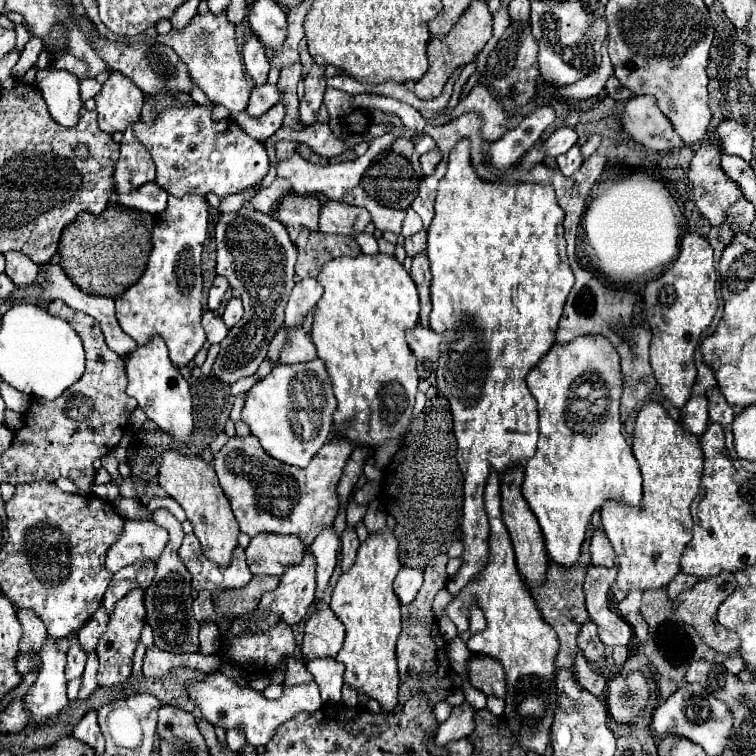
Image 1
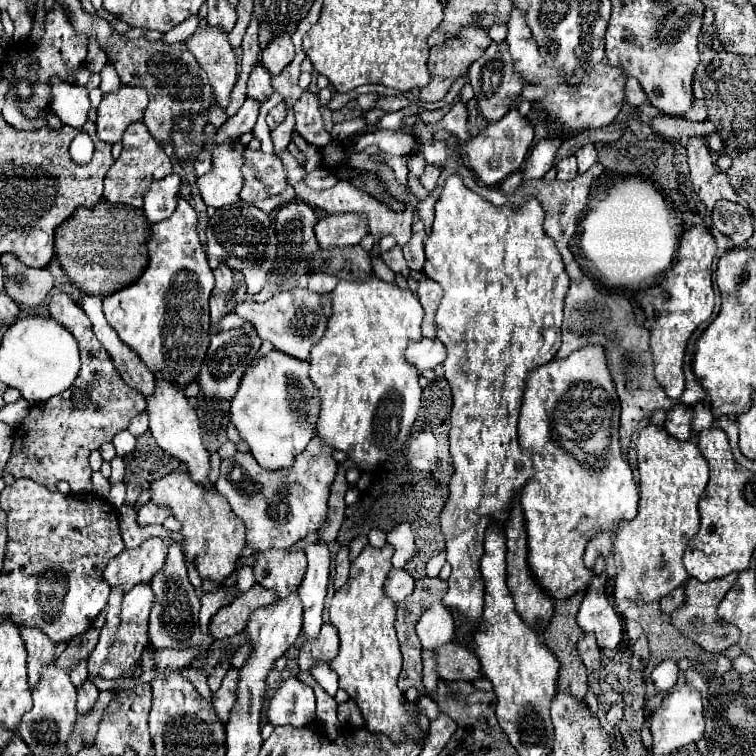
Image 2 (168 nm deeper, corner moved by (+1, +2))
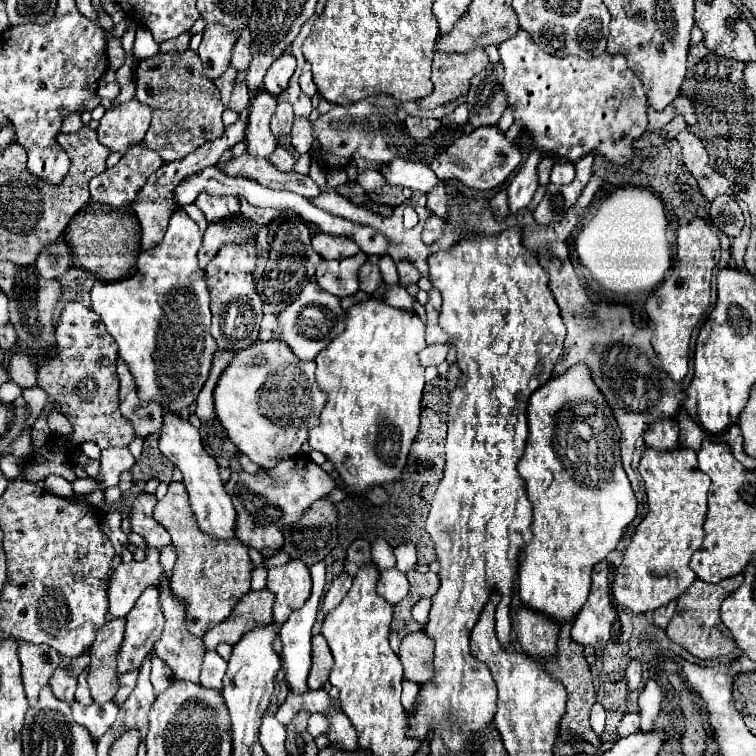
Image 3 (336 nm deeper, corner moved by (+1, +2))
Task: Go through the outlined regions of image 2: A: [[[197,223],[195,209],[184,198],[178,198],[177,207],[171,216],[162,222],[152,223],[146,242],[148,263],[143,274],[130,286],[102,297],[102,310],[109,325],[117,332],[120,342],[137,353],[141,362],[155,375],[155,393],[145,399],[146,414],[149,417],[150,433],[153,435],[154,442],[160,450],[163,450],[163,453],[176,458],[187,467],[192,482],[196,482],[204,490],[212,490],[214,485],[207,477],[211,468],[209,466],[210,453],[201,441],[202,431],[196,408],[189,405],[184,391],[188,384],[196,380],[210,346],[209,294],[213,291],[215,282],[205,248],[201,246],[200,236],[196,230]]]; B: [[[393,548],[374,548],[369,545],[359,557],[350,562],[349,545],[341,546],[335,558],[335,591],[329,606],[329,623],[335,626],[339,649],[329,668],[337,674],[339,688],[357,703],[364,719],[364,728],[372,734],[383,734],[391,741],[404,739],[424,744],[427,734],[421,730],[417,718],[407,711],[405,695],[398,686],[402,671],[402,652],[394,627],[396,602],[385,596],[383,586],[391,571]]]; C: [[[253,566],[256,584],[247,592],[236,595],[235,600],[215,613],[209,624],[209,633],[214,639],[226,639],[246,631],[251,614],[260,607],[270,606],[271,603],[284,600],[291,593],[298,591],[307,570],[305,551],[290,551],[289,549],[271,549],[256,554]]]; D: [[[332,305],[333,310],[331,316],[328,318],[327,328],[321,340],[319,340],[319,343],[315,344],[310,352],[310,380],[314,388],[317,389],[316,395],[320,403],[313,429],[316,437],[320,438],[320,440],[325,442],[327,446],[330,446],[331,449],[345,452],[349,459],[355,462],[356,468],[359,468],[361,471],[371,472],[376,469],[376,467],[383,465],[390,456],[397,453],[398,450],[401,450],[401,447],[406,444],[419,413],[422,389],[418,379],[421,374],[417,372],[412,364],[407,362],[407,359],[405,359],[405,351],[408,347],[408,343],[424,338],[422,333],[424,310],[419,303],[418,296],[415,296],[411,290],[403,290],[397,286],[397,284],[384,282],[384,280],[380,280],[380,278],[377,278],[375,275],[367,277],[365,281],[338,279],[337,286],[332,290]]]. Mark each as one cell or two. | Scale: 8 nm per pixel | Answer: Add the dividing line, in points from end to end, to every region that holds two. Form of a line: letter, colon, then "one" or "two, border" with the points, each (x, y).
A: two, border (154, 373), (159, 373), (183, 389)
B: two, border (352, 563), (349, 566), (346, 581), (337, 591)
C: two, border (256, 583), (274, 591), (278, 598)
D: one

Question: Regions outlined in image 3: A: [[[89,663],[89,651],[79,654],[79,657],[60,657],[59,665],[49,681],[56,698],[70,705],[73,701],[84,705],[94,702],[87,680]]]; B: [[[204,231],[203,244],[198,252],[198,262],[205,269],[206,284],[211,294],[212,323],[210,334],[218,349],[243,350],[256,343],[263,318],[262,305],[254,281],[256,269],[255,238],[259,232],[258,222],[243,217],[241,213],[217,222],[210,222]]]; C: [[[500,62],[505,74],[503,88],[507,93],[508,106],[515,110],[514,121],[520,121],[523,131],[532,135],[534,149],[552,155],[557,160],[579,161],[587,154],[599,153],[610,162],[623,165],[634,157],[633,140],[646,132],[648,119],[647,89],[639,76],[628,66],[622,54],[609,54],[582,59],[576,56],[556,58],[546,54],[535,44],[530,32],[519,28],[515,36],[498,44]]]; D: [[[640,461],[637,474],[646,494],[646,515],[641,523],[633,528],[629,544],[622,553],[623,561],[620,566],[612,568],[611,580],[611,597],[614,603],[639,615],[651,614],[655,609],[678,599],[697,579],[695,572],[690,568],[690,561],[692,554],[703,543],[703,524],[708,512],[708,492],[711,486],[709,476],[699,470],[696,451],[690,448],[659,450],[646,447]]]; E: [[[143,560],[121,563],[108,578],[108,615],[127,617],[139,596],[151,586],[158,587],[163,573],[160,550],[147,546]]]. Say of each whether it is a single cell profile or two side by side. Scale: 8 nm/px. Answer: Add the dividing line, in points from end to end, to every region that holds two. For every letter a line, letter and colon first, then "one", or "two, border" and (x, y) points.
A: two, border (87, 669), (77, 677), (73, 694), (74, 700)
B: two, border (254, 239), (251, 237), (241, 244), (230, 243), (225, 245), (208, 262), (205, 268)
C: one
D: one
E: one

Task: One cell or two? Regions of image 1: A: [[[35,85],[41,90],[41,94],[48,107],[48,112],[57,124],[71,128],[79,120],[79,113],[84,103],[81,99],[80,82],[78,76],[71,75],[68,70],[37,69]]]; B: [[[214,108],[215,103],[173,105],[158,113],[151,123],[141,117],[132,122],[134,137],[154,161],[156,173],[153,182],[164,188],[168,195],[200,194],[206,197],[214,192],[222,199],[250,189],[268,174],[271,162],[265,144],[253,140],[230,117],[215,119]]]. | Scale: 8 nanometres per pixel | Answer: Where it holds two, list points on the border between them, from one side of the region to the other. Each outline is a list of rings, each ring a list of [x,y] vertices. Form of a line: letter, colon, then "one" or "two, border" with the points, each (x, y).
A: one
B: one

